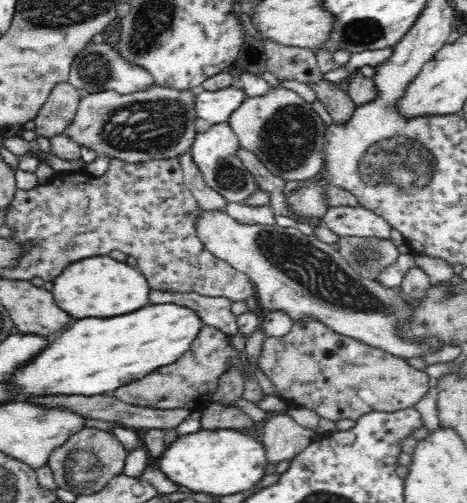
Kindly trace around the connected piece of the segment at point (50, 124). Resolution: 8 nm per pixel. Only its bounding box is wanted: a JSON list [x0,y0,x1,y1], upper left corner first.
[34,81,84,138]

